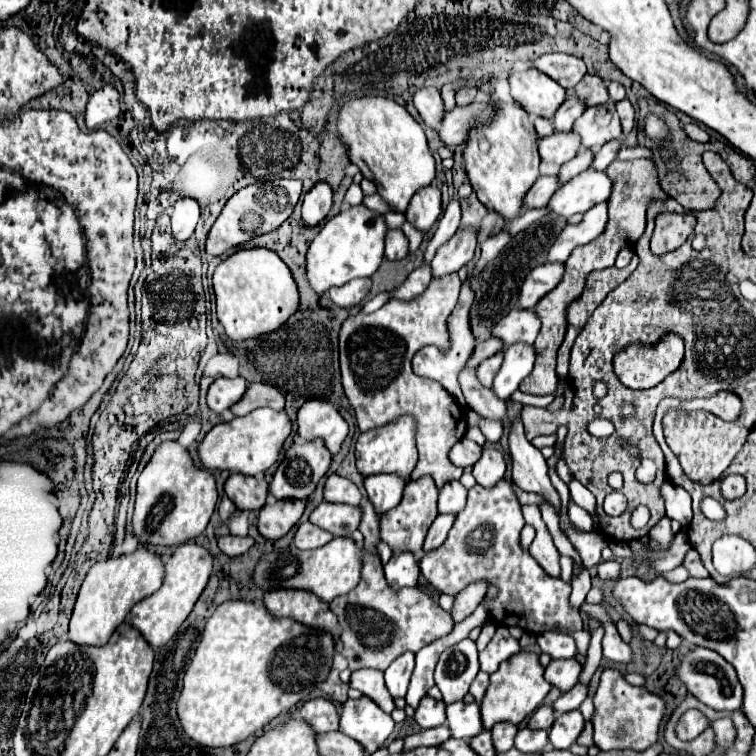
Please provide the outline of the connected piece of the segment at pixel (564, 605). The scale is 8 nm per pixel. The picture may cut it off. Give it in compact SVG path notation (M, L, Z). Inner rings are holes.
M501 480L491 490L479 484L469 488L465 510L457 514L443 546L425 552L419 562L425 580L439 592L451 596L477 580L487 580L491 586L497 586L499 592L487 612L499 626L519 626L531 634L543 634L559 628L571 632L581 630L583 622L579 610L569 606L569 586L563 580L549 576L533 560L533 556L521 548L523 524L521 504L517 502L509 480ZM485 544L491 546L485 550Z

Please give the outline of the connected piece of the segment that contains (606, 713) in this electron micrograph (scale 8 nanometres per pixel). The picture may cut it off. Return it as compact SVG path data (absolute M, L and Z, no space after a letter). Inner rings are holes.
M605 668L599 680L599 688L593 698L593 740L599 750L637 750L643 752L657 742L659 724L665 716L663 698L655 696L647 688L631 686L617 668Z

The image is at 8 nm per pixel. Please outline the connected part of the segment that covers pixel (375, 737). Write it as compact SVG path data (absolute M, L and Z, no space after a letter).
M371 698L347 700L341 708L341 732L365 746L367 752L379 750L393 732L393 718L385 714Z

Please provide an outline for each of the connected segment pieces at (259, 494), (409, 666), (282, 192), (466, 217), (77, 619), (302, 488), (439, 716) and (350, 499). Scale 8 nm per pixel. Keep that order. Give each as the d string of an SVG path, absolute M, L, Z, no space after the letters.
M231 474L225 482L227 496L235 502L239 510L259 510L265 506L267 498L267 482L257 476Z
M407 652L407 654L401 654L395 662L391 662L391 666L385 670L385 684L393 698L407 694L413 668L415 668L415 654Z
M271 180L271 182L257 182L243 190L239 190L235 196L229 198L223 212L219 214L217 222L213 224L209 238L207 238L207 252L211 256L223 256L229 250L239 248L247 240L273 232L279 228L289 214L293 212L297 200L301 196L301 180Z
M471 194L469 198L461 200L461 208L463 208L463 218L461 218L461 228L465 226L473 226L479 228L483 216L487 214L487 208L477 200L475 194Z
M141 546L131 554L113 556L97 562L85 576L83 586L79 590L75 610L69 622L69 640L83 646L103 646L115 632L115 628L125 620L131 608L157 592L165 578L165 564L159 554Z
M321 440L293 442L279 464L269 492L277 500L307 500L327 474L331 454Z
M425 696L419 706L415 708L415 722L421 728L435 728L445 724L445 702L433 700L431 696Z
M331 474L325 482L325 500L357 506L361 502L361 492L349 478L343 478L339 474Z

